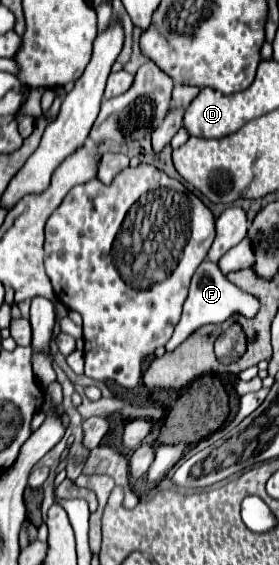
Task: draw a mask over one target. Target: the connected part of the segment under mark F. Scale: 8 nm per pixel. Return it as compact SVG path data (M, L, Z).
M205 259L193 279L191 279L191 287L189 287L189 297L183 305L183 315L179 319L179 323L175 325L175 331L173 331L173 337L167 341L165 349L167 351L173 351L179 343L183 343L195 329L207 325L207 323L225 323L227 319L239 315L239 317L245 317L245 319L253 319L259 311L259 299L255 295L249 295L245 291L241 291L237 285L233 285L219 269L217 263Z

